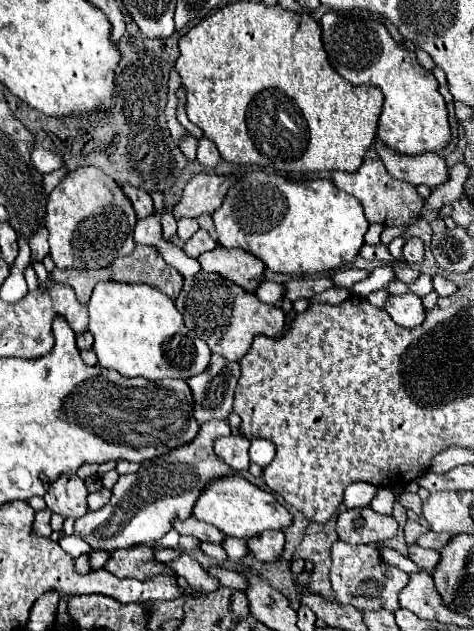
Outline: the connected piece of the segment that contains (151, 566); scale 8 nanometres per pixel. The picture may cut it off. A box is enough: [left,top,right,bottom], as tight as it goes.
[104,545,170,579]

